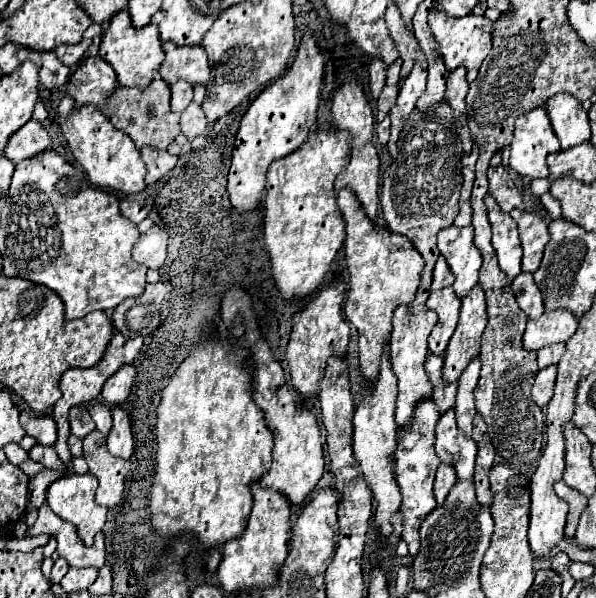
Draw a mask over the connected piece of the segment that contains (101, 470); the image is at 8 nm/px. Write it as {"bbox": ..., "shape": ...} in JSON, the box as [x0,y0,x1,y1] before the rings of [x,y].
{"bbox":[83,430,131,508],"shape":[[[97,430],[89,432],[83,438],[83,458],[89,464],[89,472],[99,478],[97,488],[97,504],[111,508],[117,506],[123,498],[125,490],[125,476],[129,472],[131,462],[109,454],[105,436]]]}

